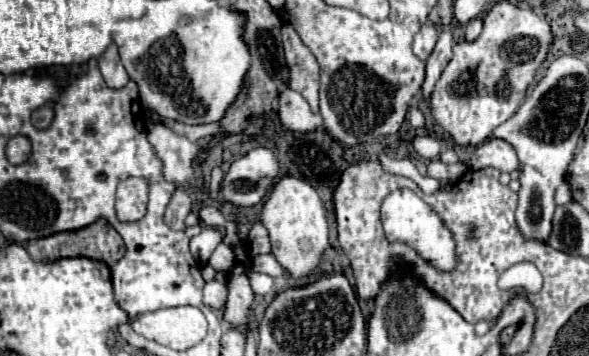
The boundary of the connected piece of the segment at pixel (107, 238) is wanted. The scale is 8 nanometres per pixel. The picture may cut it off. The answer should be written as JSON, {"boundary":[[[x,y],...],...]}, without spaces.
{"boundary":[[[98,219],[98,223],[82,227],[82,231],[60,231],[58,235],[48,235],[46,239],[32,239],[26,243],[26,249],[38,261],[54,261],[62,257],[90,257],[104,261],[110,267],[118,263],[118,259],[122,259],[126,251],[122,237],[118,235],[118,231],[114,231],[114,227],[110,227],[110,223],[106,223],[106,219]]]}

